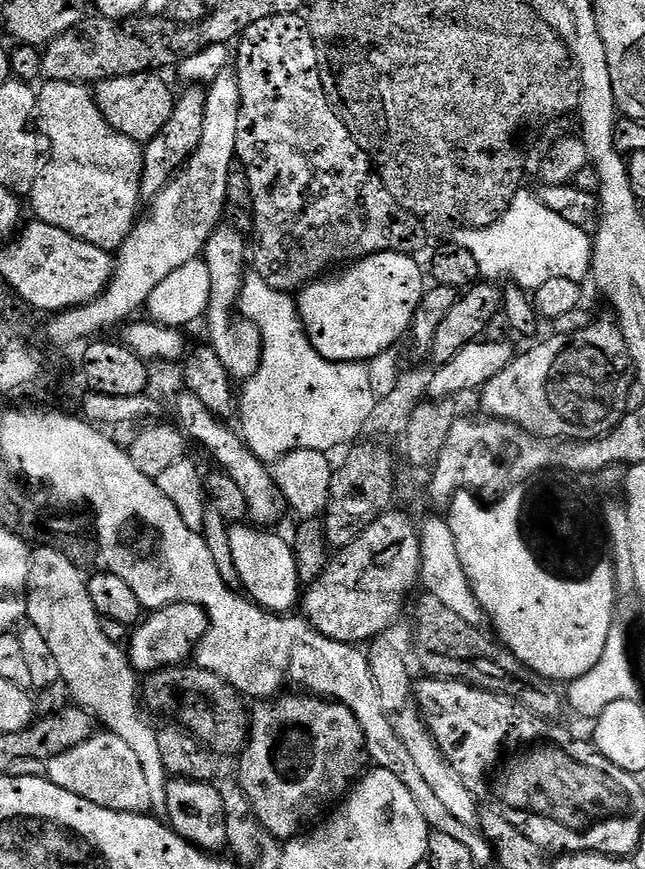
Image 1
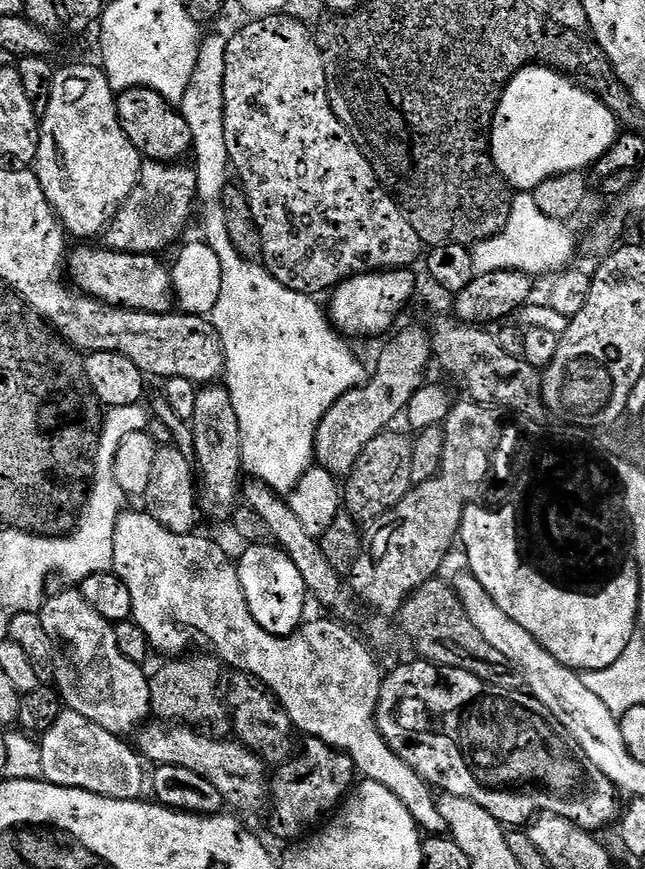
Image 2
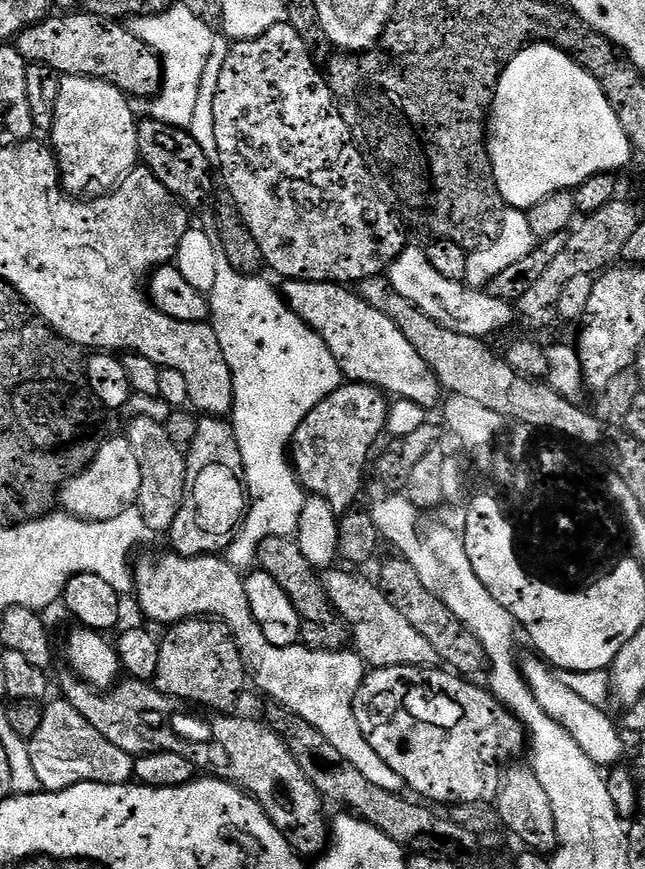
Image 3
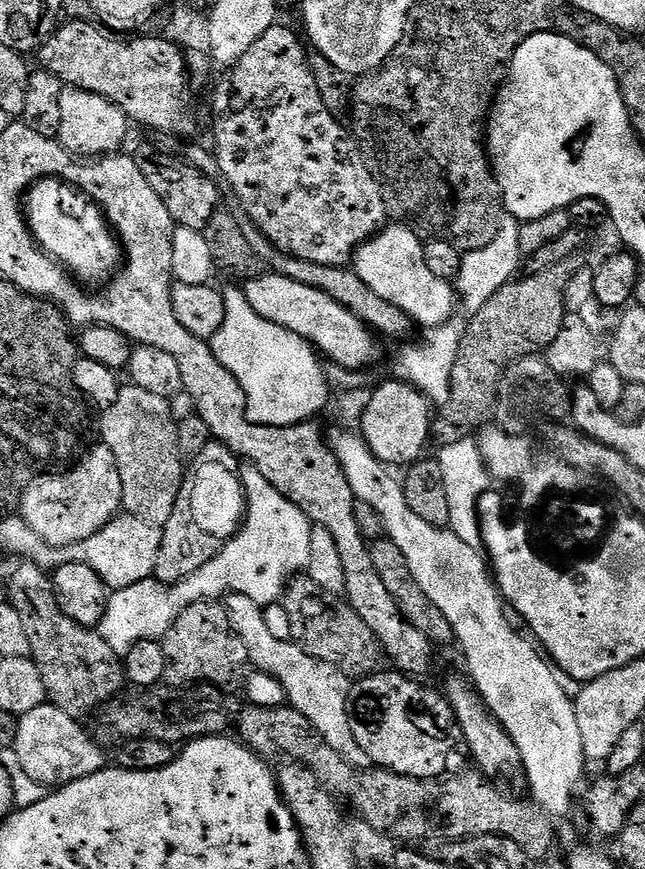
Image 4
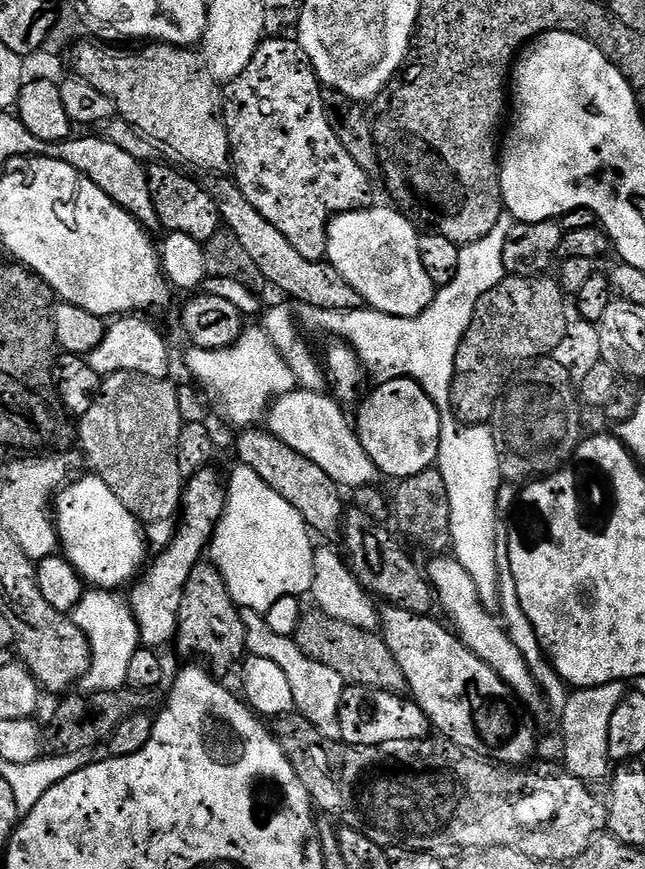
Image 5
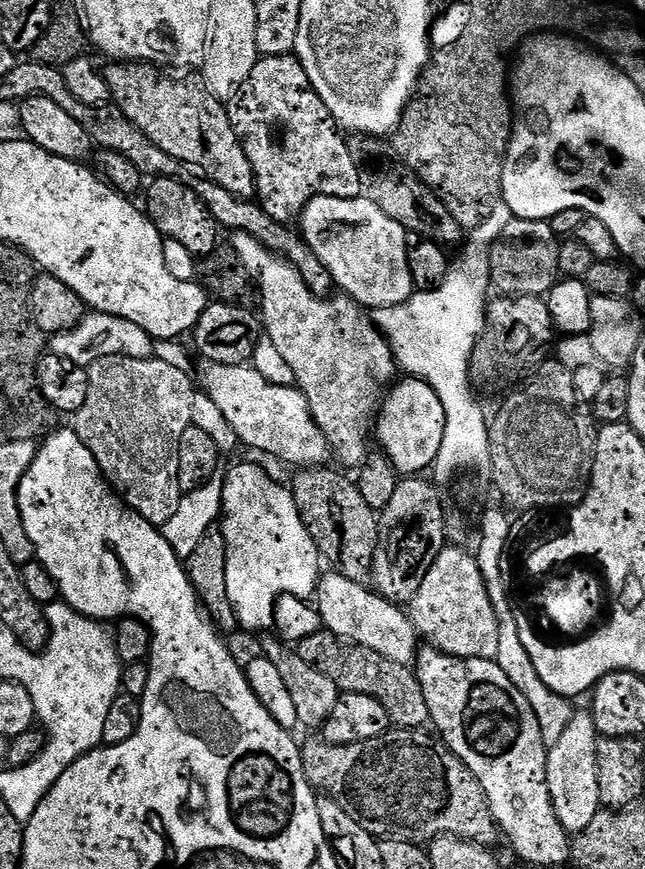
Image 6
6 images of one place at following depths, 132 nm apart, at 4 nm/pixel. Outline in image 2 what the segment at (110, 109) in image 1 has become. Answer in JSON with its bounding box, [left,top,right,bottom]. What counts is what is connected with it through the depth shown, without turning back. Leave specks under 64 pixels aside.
[116,87,192,162]

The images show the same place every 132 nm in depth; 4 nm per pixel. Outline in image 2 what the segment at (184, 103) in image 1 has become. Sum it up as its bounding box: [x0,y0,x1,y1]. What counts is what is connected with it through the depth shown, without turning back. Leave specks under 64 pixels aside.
[102,160,197,253]

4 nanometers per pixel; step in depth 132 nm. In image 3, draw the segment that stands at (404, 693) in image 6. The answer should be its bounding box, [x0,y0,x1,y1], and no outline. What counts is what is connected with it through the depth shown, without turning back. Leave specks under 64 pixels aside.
[256,536,349,652]

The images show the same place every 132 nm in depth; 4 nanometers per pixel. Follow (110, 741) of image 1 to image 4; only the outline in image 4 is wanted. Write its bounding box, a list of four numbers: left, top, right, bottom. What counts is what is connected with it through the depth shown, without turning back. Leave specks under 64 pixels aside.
[14,702,106,786]

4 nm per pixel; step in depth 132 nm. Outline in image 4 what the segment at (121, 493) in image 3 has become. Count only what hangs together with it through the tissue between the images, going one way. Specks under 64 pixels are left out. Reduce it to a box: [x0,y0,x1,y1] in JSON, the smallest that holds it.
[19,446,124,548]

